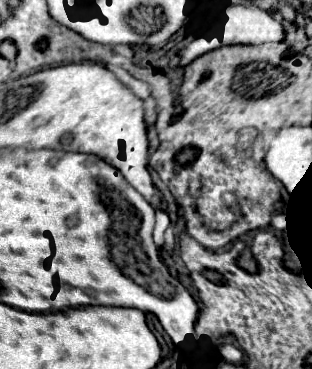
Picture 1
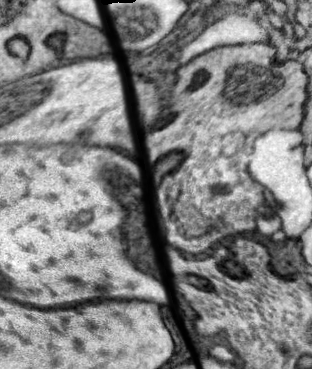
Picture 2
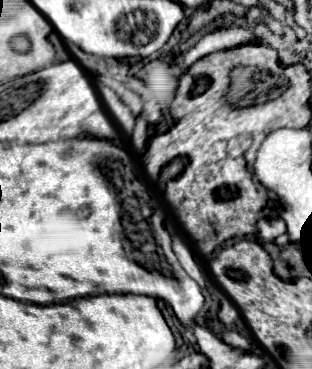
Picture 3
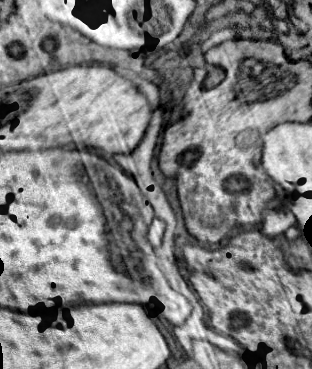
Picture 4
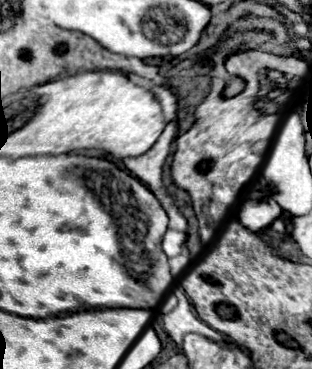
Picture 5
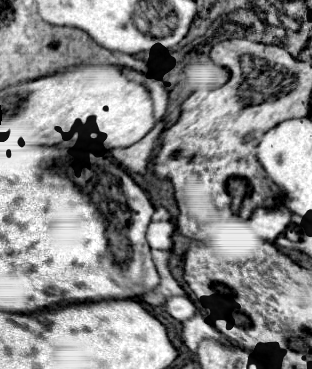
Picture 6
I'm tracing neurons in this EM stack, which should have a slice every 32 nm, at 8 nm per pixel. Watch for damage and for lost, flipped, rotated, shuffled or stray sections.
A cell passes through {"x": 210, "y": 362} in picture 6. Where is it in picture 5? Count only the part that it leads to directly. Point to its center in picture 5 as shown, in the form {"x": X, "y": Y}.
{"x": 217, "y": 367}

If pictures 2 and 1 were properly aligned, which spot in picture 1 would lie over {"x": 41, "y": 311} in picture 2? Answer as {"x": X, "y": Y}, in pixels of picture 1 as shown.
{"x": 30, "y": 315}

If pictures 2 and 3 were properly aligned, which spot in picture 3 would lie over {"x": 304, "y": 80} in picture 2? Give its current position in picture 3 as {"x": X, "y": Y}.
{"x": 309, "y": 81}

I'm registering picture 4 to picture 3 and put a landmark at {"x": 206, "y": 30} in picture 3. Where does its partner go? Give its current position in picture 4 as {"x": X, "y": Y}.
{"x": 217, "y": 21}

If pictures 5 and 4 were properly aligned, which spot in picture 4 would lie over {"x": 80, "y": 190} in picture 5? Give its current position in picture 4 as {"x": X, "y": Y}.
{"x": 69, "y": 183}

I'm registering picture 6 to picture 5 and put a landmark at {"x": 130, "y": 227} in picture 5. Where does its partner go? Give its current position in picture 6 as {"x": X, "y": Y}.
{"x": 116, "y": 219}

